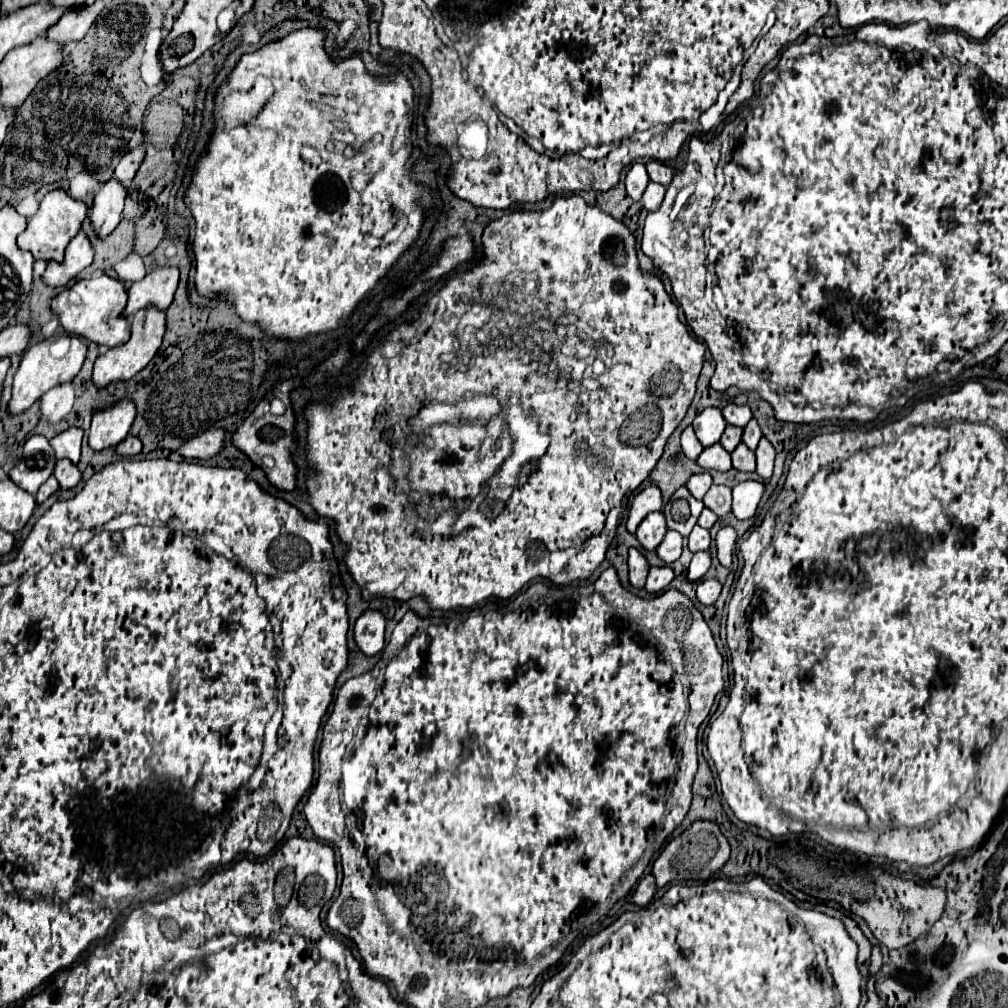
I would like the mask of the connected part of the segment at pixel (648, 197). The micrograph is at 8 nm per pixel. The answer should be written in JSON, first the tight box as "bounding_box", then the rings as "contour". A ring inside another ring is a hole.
{"bounding_box":[643,182,665,212],"contour":[[[649,182],[645,194],[643,194],[643,206],[653,212],[653,210],[659,210],[661,204],[663,204],[663,196],[665,196],[665,186],[663,184],[657,184],[657,182]]]}

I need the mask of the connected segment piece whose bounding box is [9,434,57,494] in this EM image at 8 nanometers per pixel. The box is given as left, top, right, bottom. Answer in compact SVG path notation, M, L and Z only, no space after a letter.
M41 434L31 436L23 448L25 448L23 458L9 472L9 476L23 490L37 494L39 486L53 474L53 466L57 458L53 454L53 448L49 446L49 440Z

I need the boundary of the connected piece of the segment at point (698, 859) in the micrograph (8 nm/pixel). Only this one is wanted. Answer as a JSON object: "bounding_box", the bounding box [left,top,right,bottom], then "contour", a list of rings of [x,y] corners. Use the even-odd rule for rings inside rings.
{"bounding_box":[651,820,731,888],"contour":[[[695,820],[681,836],[673,838],[665,850],[661,850],[659,858],[653,862],[651,874],[657,878],[657,888],[663,888],[671,882],[685,880],[709,880],[715,872],[719,872],[731,856],[731,846],[723,836],[721,828],[711,820]]]}

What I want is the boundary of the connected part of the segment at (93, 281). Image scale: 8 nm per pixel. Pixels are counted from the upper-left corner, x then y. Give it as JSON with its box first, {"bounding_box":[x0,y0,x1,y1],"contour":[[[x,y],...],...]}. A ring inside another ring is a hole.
{"bounding_box":[51,276,129,348],"contour":[[[93,276],[77,280],[75,284],[67,286],[63,292],[53,296],[51,312],[67,334],[85,338],[99,346],[115,348],[129,340],[129,324],[121,316],[125,304],[127,304],[127,292],[123,282],[109,276]]]}

